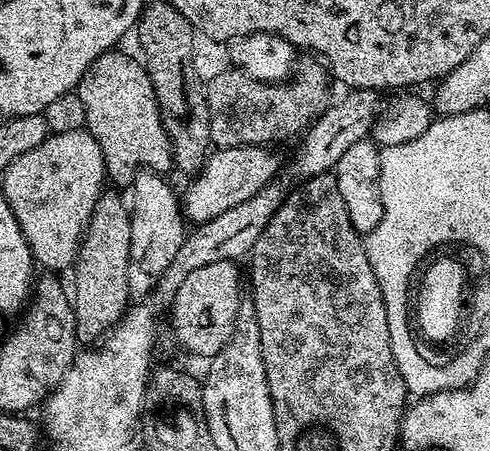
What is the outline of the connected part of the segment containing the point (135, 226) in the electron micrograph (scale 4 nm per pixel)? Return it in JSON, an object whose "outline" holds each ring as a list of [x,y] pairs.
{"outline":[[[143,170],[139,172],[132,185],[134,192],[134,204],[132,200],[132,211],[130,214],[130,225],[132,226],[132,246],[130,247],[130,257],[128,258],[128,290],[131,297],[146,298],[153,293],[158,280],[168,270],[168,264],[172,258],[176,258],[176,250],[186,240],[188,235],[188,224],[184,219],[183,209],[180,207],[180,196],[174,193],[172,185],[166,181],[165,175]]]}

